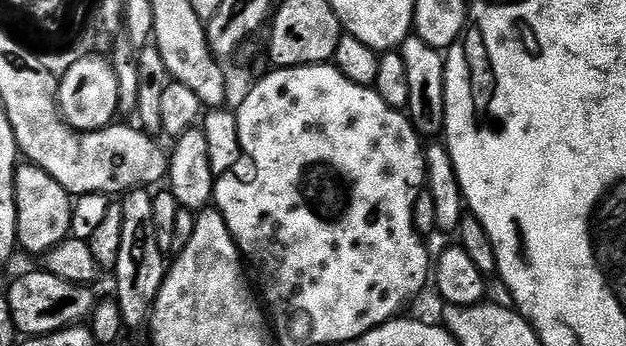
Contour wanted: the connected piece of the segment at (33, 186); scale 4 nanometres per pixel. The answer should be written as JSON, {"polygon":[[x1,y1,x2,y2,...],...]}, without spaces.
{"polygon":[[20,164,16,168,16,199,18,200,18,246,21,251,29,250,32,254,37,254,37,256,43,256,48,253,48,251,55,248,59,242,64,241,65,238,69,237,72,233,72,207,74,205,73,195,66,192,66,188,62,188,62,184,58,184,58,180,54,180,54,176,50,176,42,168,33,166,31,164]]}

